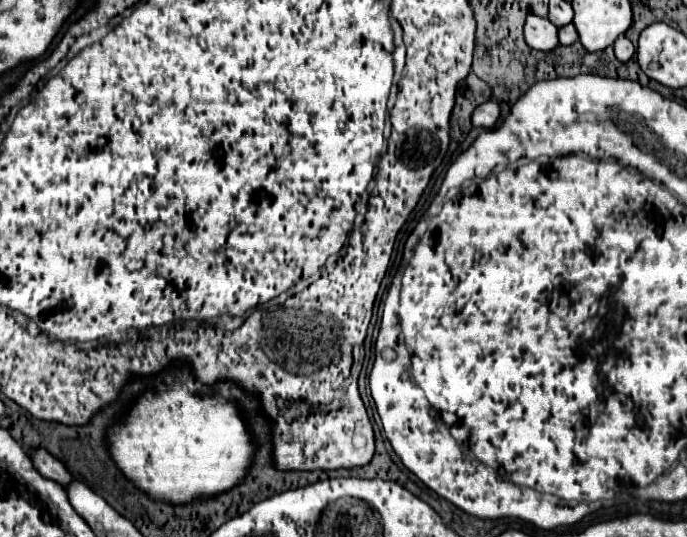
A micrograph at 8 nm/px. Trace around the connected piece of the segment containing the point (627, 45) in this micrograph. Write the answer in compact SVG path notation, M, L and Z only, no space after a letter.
M619 37L613 47L615 47L615 57L621 63L627 63L633 57L633 53L635 53L635 47L633 47L633 43L627 37Z

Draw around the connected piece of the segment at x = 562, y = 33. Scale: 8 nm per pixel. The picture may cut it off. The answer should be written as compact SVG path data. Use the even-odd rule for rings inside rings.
M565 25L565 27L559 29L559 41L561 41L561 45L573 45L577 39L579 37L577 37L575 25Z

